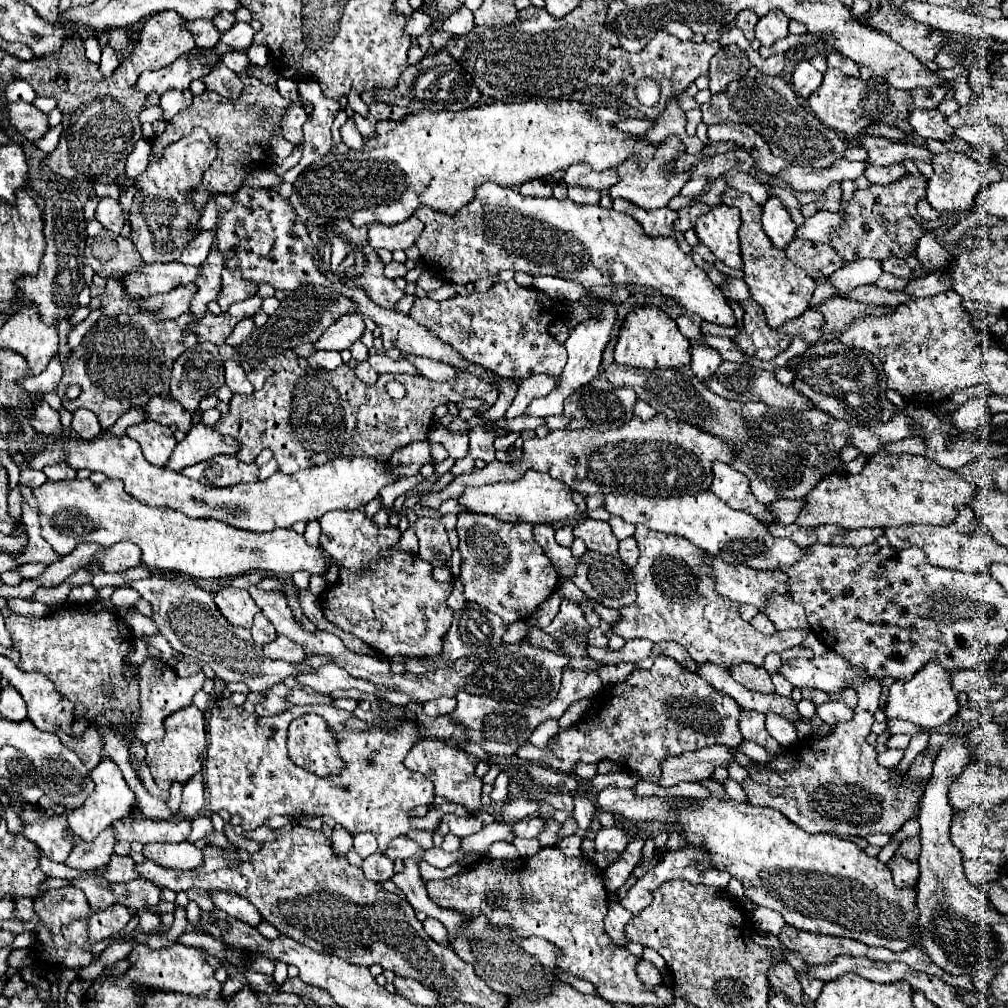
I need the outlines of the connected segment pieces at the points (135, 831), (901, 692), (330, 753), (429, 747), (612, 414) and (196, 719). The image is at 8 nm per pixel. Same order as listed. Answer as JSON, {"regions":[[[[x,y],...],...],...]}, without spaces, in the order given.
{"regions":[[[[141,818],[135,822],[117,822],[117,840],[127,842],[183,842],[191,834],[191,820],[149,820]]],[[[931,660],[911,680],[895,680],[889,688],[885,714],[889,718],[909,720],[913,724],[919,724],[925,730],[935,730],[935,728],[943,726],[959,710],[959,704],[957,704],[959,692],[953,690],[953,686],[951,686],[951,682],[953,682],[951,674],[953,674],[951,670],[945,670],[939,662]]],[[[305,714],[291,722],[287,750],[297,766],[319,776],[335,776],[347,766],[339,756],[339,740],[317,714]]],[[[423,740],[423,742],[417,742],[411,748],[411,752],[405,756],[403,764],[407,768],[413,768],[413,770],[425,774],[435,784],[435,794],[437,796],[445,796],[449,802],[461,804],[461,806],[465,806],[471,812],[477,812],[481,808],[483,782],[481,782],[481,778],[475,776],[477,758],[471,758],[463,750],[459,750],[459,748],[455,748],[455,746],[447,744],[447,742]]],[[[595,378],[587,386],[577,388],[571,396],[565,398],[563,414],[571,420],[567,428],[593,428],[593,430],[611,430],[619,428],[633,418],[633,404],[637,396],[631,388],[611,386],[605,378]]],[[[187,706],[165,720],[165,738],[159,742],[147,744],[147,766],[161,790],[167,790],[171,782],[185,784],[193,774],[201,772],[207,748],[207,732],[205,732],[205,718],[197,706]]]]}

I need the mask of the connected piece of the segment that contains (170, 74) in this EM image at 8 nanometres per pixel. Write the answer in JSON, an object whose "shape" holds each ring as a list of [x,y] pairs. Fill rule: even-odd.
{"shape":[[[201,50],[201,54],[205,54],[205,62],[197,62],[193,52],[179,56],[173,64],[153,70],[153,72],[143,72],[137,78],[135,90],[143,92],[143,94],[163,94],[167,90],[187,90],[189,84],[197,78],[201,78],[203,74],[207,74],[207,62],[211,62],[211,58],[217,58],[211,50]]]}

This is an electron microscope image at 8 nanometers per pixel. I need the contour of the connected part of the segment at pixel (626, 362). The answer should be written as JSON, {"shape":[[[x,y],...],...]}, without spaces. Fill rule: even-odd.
{"shape":[[[655,306],[635,308],[621,326],[619,340],[615,346],[615,362],[621,366],[643,368],[643,370],[665,368],[665,370],[679,372],[681,368],[691,364],[691,350],[689,348],[691,348],[689,340],[679,332],[673,318],[669,318],[667,314],[663,314]]]}

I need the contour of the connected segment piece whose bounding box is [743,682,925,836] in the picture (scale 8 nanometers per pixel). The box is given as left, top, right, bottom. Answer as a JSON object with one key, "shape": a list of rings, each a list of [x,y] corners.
{"shape":[[[867,682],[853,688],[859,694],[859,706],[849,722],[839,722],[827,738],[807,736],[799,740],[793,750],[785,750],[785,754],[799,760],[799,770],[769,772],[761,766],[747,768],[749,778],[743,784],[743,790],[747,792],[751,806],[777,808],[809,834],[829,832],[835,836],[869,836],[873,832],[893,834],[919,810],[925,784],[905,788],[899,782],[899,792],[893,792],[889,786],[891,770],[877,764],[877,752],[865,740],[871,732],[873,712],[879,708],[879,682]]]}

